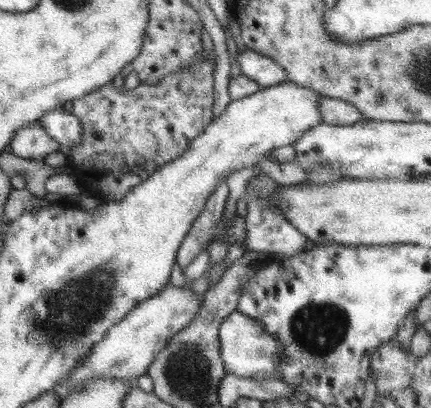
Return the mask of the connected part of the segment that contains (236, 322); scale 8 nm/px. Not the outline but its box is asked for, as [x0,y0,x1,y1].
[219,310,284,377]

